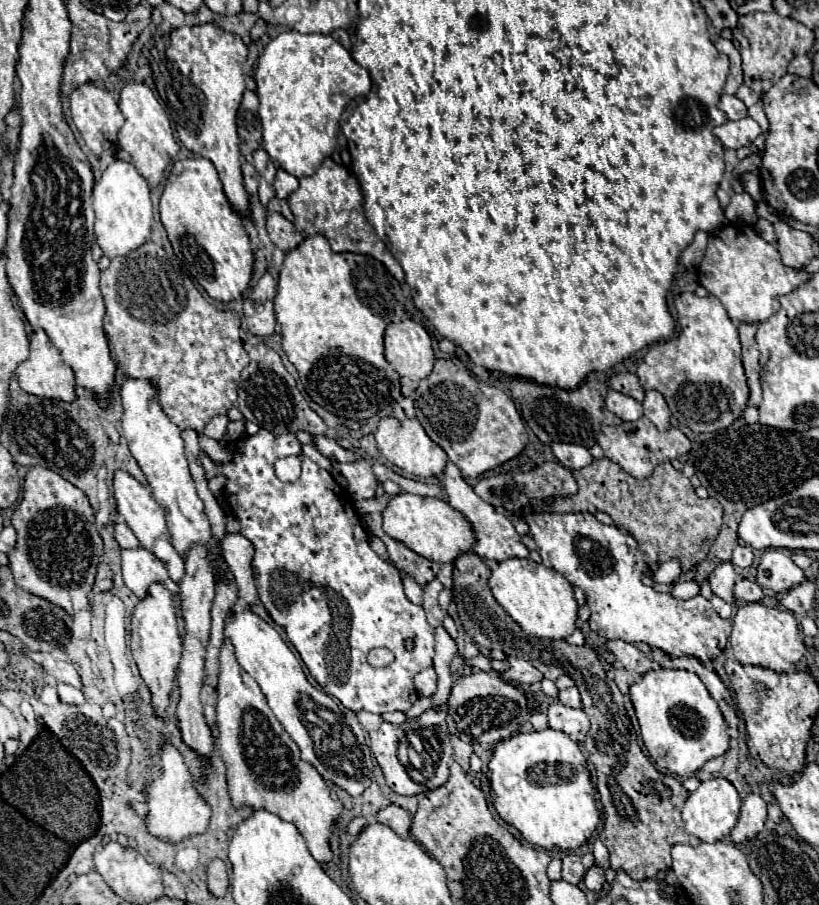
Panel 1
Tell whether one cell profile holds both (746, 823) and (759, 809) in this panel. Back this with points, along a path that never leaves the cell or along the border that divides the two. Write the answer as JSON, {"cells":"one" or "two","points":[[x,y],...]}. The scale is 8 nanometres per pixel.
{"cells":"one","points":[[753,817]]}

